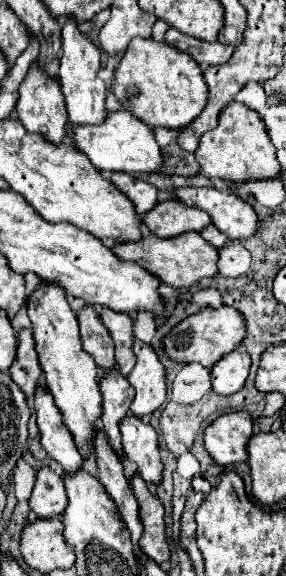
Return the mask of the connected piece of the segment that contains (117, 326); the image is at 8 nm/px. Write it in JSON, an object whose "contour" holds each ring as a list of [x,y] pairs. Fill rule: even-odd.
{"contour":[[[104,308],[100,312],[100,318],[102,318],[104,326],[108,328],[108,332],[110,332],[112,340],[114,340],[116,364],[118,364],[120,372],[124,376],[128,376],[132,372],[132,368],[134,368],[132,318],[128,314],[120,314],[120,312],[114,312],[114,310],[108,310],[108,308]]]}

